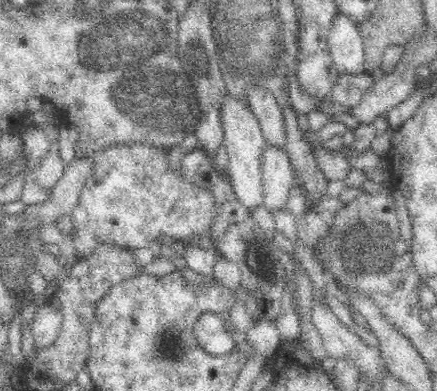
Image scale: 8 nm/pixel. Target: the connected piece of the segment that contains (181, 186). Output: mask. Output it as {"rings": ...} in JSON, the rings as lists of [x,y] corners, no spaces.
{"rings":[[[137,143],[107,147],[92,156],[97,163],[95,172],[87,179],[77,204],[70,213],[74,226],[73,244],[77,252],[76,259],[93,254],[93,250],[103,243],[113,243],[136,251],[147,247],[147,242],[151,242],[152,239],[160,240],[170,236],[181,246],[195,242],[200,236],[208,236],[209,226],[213,224],[215,216],[215,201],[211,197],[211,191],[203,190],[183,179],[179,168],[173,172],[168,170],[168,156],[163,151],[147,143]]]}

